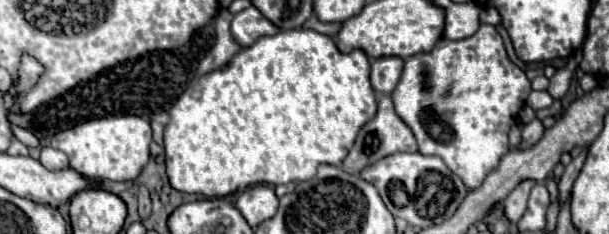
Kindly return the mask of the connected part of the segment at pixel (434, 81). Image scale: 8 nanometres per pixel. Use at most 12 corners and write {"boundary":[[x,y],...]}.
{"boundary":[[494,25],[404,61],[396,113],[468,189],[532,87]]}

